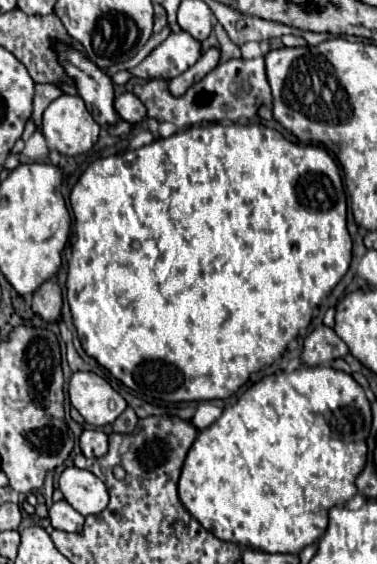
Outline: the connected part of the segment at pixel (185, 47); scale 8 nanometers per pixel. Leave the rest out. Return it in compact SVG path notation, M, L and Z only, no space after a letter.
M170 33L170 37L158 45L138 67L132 69L134 77L142 79L174 79L192 67L202 55L202 45L190 33Z

